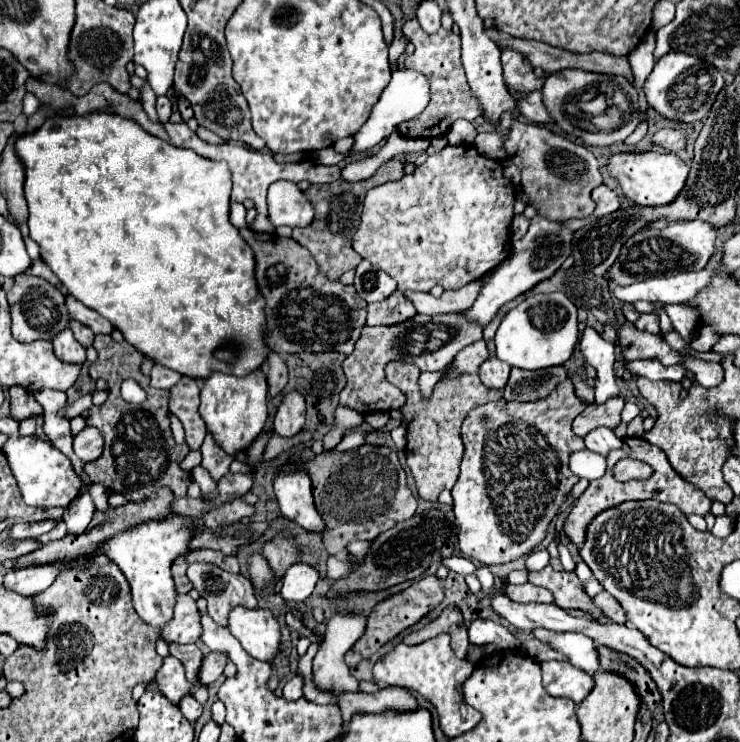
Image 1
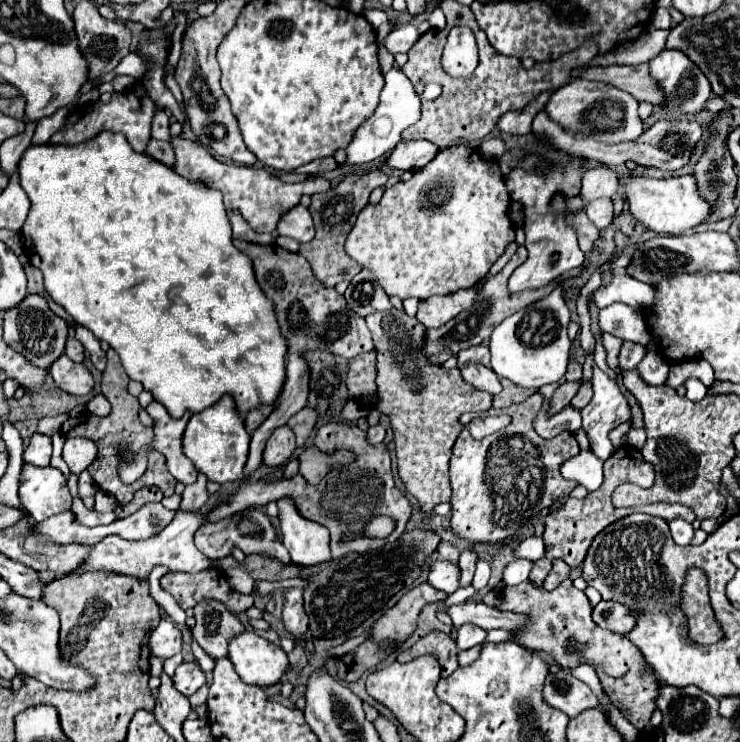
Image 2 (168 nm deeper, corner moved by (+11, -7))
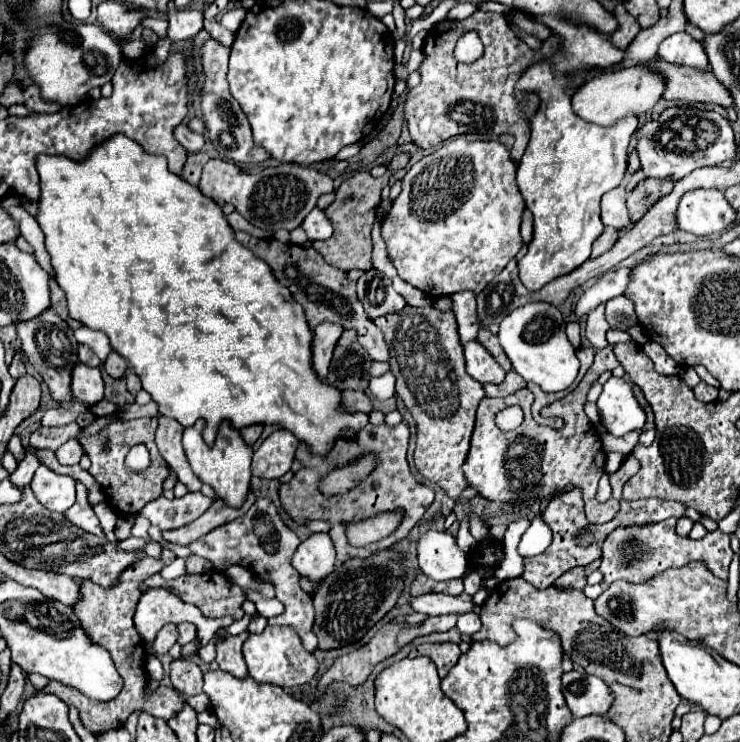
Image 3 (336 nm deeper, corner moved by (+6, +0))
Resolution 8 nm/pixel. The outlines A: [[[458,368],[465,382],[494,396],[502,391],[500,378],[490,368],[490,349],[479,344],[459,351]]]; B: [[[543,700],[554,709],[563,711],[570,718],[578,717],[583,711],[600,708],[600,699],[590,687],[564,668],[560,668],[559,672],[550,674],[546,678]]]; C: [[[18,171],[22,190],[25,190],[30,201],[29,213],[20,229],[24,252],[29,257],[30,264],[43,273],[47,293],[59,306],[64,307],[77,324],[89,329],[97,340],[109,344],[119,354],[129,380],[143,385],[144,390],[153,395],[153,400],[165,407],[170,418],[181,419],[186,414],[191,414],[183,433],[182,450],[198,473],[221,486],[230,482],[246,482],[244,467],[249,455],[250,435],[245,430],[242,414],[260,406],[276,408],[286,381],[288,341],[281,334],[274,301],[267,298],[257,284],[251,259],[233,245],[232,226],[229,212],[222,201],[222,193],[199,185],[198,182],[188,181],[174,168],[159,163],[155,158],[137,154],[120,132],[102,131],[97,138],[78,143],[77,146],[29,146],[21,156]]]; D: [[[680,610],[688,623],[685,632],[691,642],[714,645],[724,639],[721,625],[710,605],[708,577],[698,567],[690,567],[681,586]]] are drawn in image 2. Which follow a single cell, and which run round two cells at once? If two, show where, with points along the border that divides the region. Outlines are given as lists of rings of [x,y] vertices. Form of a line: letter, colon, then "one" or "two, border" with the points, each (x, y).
A: two, border (459, 367), (465, 362), (475, 361), (489, 368)
B: one
C: two, border (191, 414), (210, 406), (224, 394), (228, 394), (232, 398), (234, 406), (241, 414)
D: one

